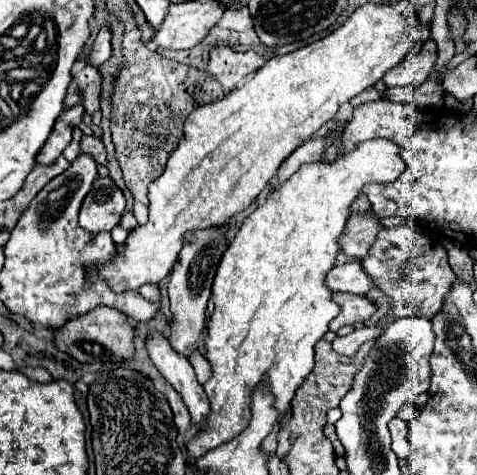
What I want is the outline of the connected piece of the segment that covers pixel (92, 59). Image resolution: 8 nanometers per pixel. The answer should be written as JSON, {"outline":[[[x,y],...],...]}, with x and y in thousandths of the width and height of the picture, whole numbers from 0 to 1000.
{"outline":[[[220,55],[220,59],[208,63],[203,84],[199,84],[199,93],[195,93],[195,105],[191,105],[191,114],[187,114],[187,135],[208,139],[208,135],[216,135],[220,126],[229,126],[229,118],[233,118],[233,80],[237,80],[233,59]]]}

